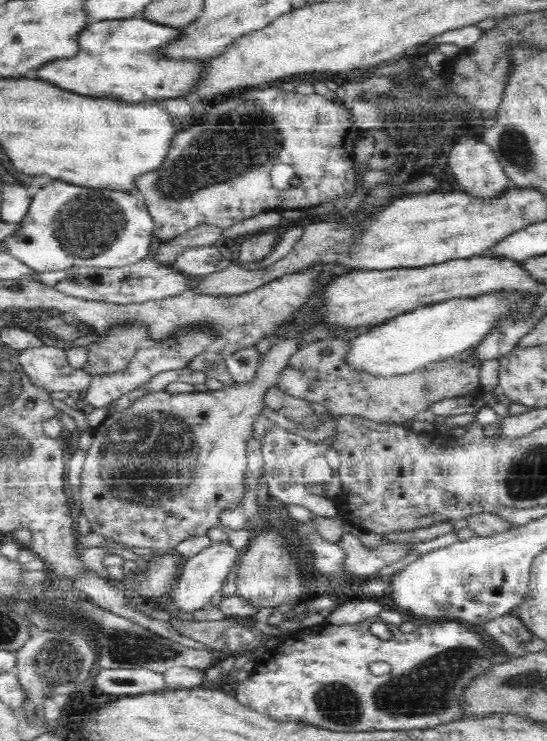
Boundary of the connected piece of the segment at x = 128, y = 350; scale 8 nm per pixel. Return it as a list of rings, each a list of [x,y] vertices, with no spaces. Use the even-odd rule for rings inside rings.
[[[118,319],[107,326],[86,348],[86,360],[81,369],[92,376],[110,376],[124,372],[133,362],[134,356],[152,342],[150,327],[142,321]]]

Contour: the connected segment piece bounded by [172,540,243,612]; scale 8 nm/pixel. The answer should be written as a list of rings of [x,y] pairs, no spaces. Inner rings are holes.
[[[212,541],[204,550],[197,552],[189,557],[180,572],[178,586],[172,594],[174,604],[184,612],[193,612],[199,610],[207,603],[210,603],[212,596],[221,590],[225,580],[236,564],[239,564],[239,558],[242,555],[240,549],[234,548],[229,542]]]

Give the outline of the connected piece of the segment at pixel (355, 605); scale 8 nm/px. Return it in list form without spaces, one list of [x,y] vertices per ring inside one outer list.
[[[358,598],[346,604],[337,604],[326,622],[335,626],[359,624],[382,611],[381,604],[370,598]]]

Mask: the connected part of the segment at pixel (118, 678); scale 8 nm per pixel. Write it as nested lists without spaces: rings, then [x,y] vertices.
[[[143,667],[100,668],[93,678],[94,686],[100,692],[116,694],[116,696],[164,688],[162,674],[151,672]]]

